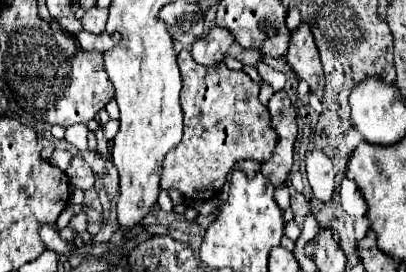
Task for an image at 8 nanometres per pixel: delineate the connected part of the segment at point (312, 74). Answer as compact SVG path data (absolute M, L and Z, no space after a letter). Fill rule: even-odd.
M300 25L292 33L292 41L286 53L286 61L292 67L292 71L304 79L310 85L310 91L318 97L322 97L324 91L324 71L318 57L318 49L314 43L314 37L306 25Z

